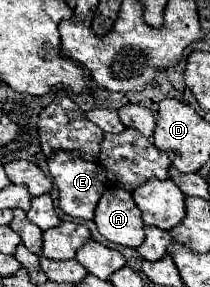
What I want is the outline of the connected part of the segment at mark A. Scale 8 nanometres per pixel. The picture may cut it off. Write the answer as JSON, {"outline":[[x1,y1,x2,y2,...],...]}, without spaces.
{"outline":[[112,187,98,201,94,223,98,231,112,243,124,247,140,247,144,243,144,223,132,193]]}

